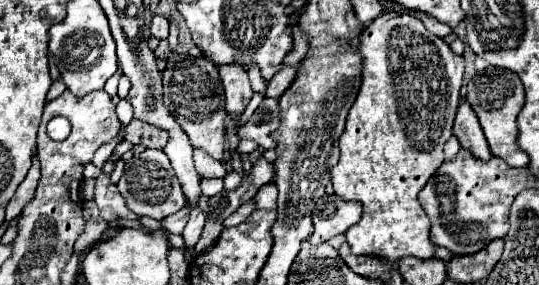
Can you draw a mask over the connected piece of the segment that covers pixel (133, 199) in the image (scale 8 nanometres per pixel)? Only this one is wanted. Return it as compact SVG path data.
M144 150L142 154L132 156L132 160L128 160L124 166L124 174L118 182L118 190L122 192L126 206L136 216L150 216L156 220L164 220L166 216L178 212L186 204L182 186L174 176L174 170L164 150Z

